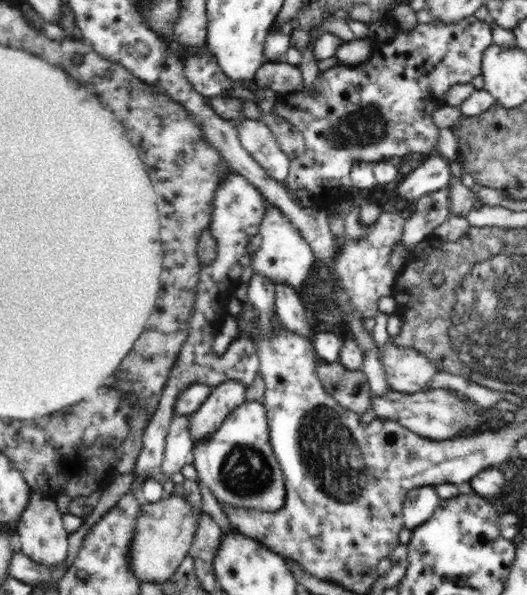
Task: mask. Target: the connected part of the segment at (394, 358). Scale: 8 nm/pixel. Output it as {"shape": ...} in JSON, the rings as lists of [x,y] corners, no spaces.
{"shape":[[[391,336],[381,348],[381,359],[388,386],[400,393],[424,390],[437,373],[434,363],[413,348],[396,345]]]}

